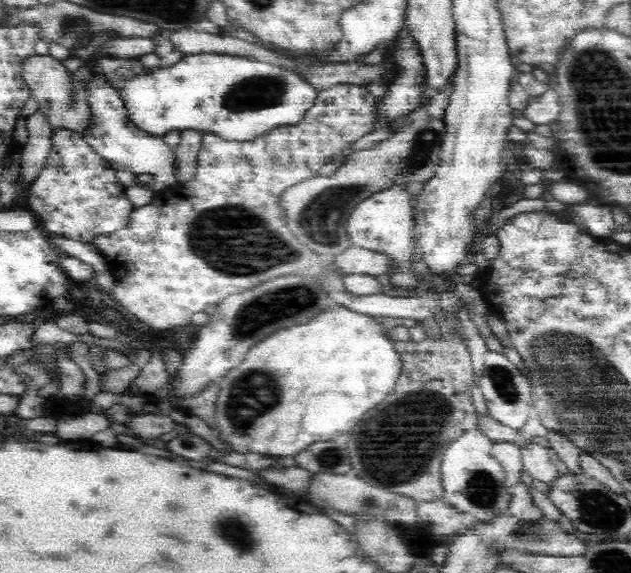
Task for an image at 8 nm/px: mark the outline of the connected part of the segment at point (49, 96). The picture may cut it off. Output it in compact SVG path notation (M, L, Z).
M35 54L22 62L22 76L31 90L31 96L38 102L37 111L45 113L53 132L57 128L67 128L81 134L87 132L88 126L92 125L92 110L89 110L88 92L85 91L85 86L93 81L95 76L88 65L79 68L71 76L61 60L49 54Z

